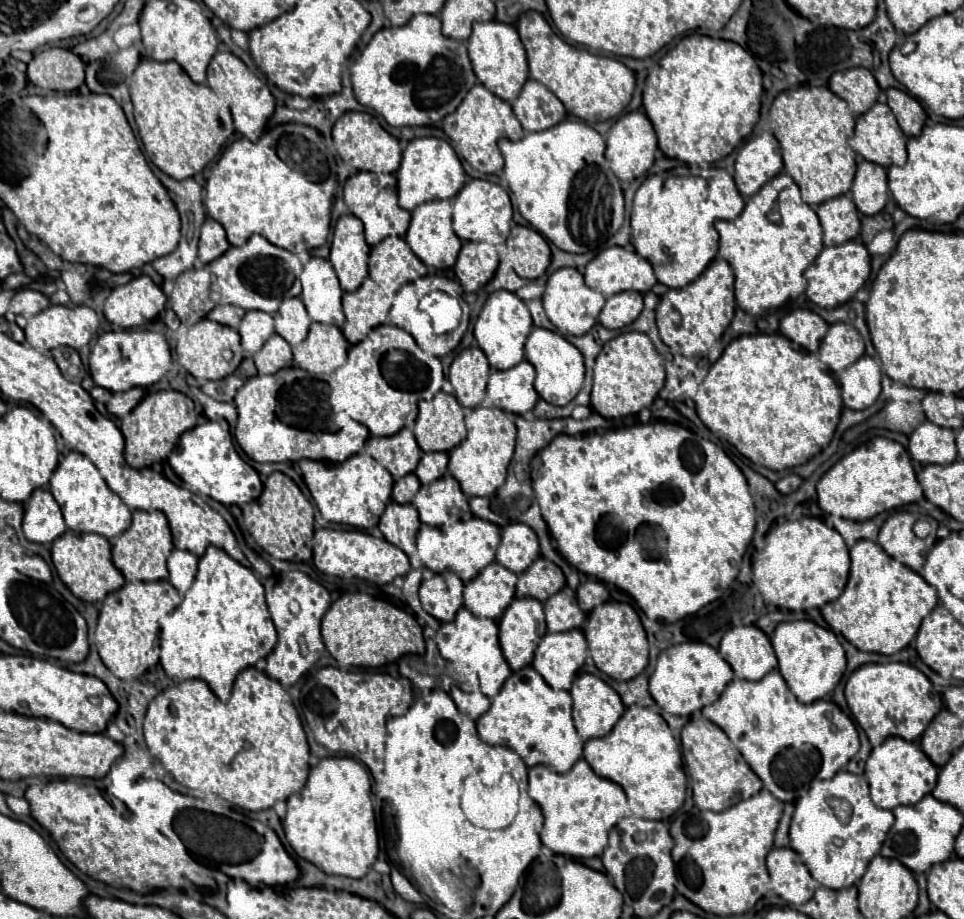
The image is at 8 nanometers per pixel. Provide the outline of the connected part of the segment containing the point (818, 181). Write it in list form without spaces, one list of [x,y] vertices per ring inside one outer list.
[[[798,86],[788,88],[774,98],[770,106],[770,128],[780,142],[784,170],[798,184],[806,204],[818,206],[820,202],[850,190],[858,164],[856,152],[848,146],[848,138],[854,134],[854,124],[856,118],[848,110],[848,104],[828,88]]]

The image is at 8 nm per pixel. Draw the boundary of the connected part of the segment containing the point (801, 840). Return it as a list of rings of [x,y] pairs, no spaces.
[[[840,770],[834,778],[812,780],[798,796],[794,808],[796,810],[790,824],[790,848],[808,866],[812,878],[830,890],[848,888],[864,876],[868,862],[880,852],[882,842],[886,840],[886,834],[894,822],[894,814],[890,810],[882,810],[872,804],[868,782],[862,776],[846,770]]]

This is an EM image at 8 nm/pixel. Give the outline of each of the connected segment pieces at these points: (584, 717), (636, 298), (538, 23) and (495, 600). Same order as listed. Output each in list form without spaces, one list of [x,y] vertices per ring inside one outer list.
[[[580,674],[570,694],[574,698],[574,726],[584,740],[606,736],[624,712],[620,696],[594,674]]]
[[[620,292],[606,298],[606,304],[600,312],[600,324],[610,330],[619,330],[632,324],[642,312],[642,294],[640,292]]]
[[[534,10],[520,16],[516,30],[526,48],[530,78],[542,82],[570,114],[586,122],[604,122],[616,118],[628,106],[636,81],[634,72],[622,62],[606,56],[594,56],[584,48],[564,42],[554,34],[544,16]]]
[[[492,562],[484,572],[464,584],[464,606],[478,618],[498,620],[514,600],[518,576]]]

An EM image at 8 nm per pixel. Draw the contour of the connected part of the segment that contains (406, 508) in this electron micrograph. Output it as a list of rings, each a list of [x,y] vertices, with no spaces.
[[[390,502],[378,522],[378,528],[390,544],[398,546],[400,550],[404,550],[410,556],[416,552],[414,538],[420,528],[420,520],[418,520],[416,508],[412,504]]]

